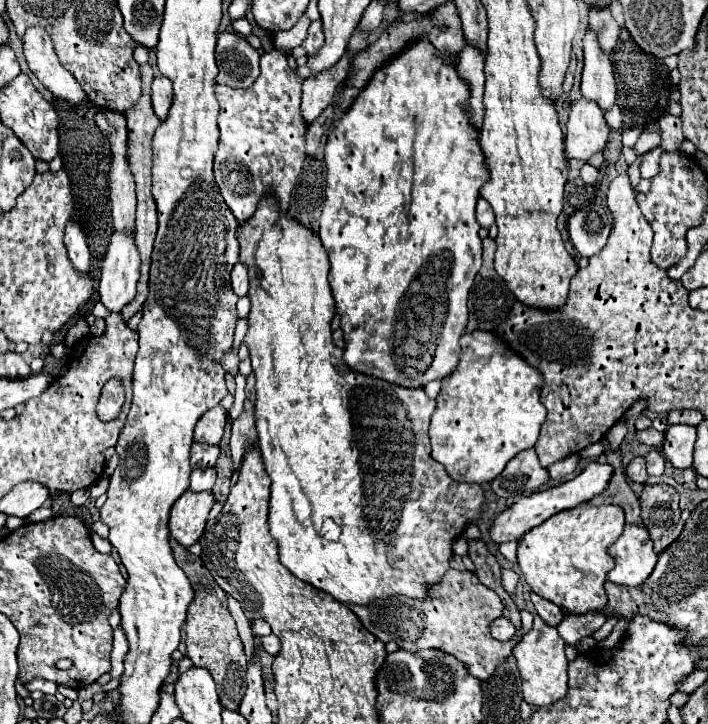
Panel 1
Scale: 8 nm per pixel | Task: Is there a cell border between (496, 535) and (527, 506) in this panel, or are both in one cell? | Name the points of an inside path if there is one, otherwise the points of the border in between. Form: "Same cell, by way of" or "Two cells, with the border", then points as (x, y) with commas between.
Same cell, by way of (505, 527)

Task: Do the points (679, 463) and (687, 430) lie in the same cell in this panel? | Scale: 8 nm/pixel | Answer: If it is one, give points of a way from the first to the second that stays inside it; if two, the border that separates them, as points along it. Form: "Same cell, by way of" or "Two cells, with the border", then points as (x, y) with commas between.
Same cell, by way of (675, 447)

